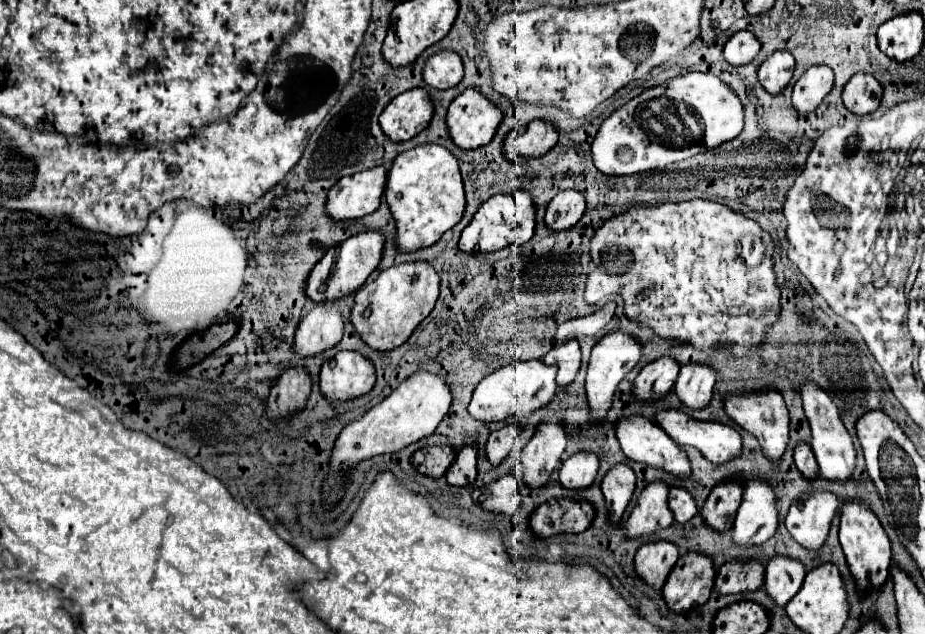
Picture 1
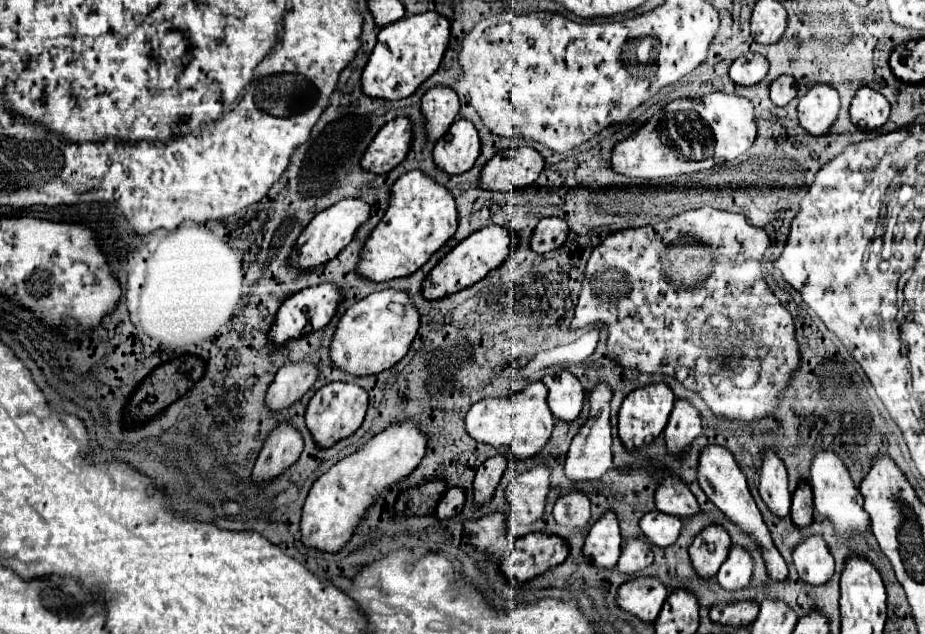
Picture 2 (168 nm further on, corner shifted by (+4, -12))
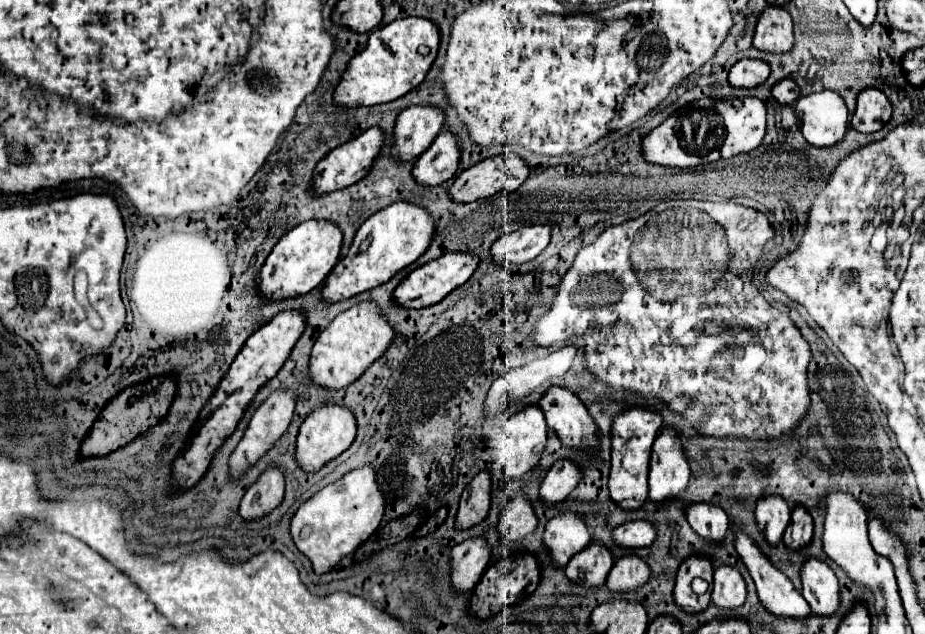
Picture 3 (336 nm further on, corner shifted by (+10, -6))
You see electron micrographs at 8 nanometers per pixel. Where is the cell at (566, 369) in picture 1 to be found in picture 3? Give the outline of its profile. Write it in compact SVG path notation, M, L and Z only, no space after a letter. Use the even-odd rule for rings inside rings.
M553 385L541 397L539 407L547 419L547 425L563 439L565 445L597 447L595 423L573 391Z

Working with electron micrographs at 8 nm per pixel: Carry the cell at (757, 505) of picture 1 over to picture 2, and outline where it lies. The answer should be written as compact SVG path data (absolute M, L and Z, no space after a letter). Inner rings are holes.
M735 545L727 561L721 565L717 573L717 581L725 591L743 591L749 587L751 571L753 571L751 555L743 547Z

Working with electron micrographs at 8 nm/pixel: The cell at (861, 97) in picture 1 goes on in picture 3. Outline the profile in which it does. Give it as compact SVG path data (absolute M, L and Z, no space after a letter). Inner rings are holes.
M867 87L857 97L857 109L851 119L851 127L861 133L879 131L891 117L891 103L877 87Z

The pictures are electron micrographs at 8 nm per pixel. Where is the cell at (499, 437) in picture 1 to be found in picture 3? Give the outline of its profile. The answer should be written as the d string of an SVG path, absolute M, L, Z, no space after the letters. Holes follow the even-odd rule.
M483 469L471 479L471 483L465 487L461 495L459 513L455 521L457 529L469 529L487 517L491 499L489 493L491 493L491 475L487 469Z

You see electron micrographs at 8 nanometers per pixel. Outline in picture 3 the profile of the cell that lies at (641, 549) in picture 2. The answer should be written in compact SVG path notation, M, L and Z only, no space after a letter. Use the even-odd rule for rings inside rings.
M623 555L613 563L613 569L607 575L607 587L613 593L633 591L643 585L649 575L651 569L639 555Z

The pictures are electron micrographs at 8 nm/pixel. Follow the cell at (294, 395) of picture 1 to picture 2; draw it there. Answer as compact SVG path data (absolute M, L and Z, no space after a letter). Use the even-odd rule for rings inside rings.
M279 425L265 441L253 467L253 481L265 485L283 475L301 455L303 439L293 425Z

